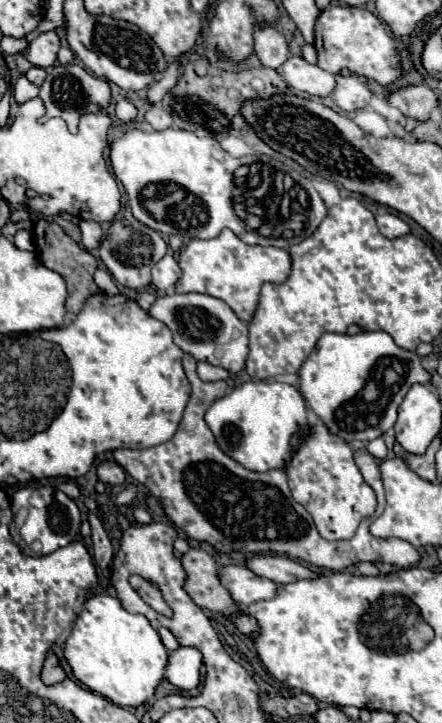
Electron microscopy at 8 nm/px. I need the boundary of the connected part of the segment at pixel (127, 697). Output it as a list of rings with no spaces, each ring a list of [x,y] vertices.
[[[93,594],[85,600],[63,654],[79,682],[119,706],[139,706],[149,700],[167,666],[167,650],[149,620],[127,612],[121,600],[109,594]]]

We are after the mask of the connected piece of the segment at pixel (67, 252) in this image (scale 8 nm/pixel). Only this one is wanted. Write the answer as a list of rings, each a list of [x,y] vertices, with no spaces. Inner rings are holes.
[[[39,220],[39,222],[35,224],[35,228],[33,228],[33,240],[35,240],[35,250],[37,250],[39,260],[41,260],[49,270],[57,272],[57,274],[65,280],[65,284],[67,284],[67,292],[69,292],[67,304],[65,304],[67,312],[79,314],[81,308],[85,306],[87,298],[99,292],[99,288],[97,288],[95,282],[93,282],[93,272],[97,270],[97,260],[95,260],[95,256],[91,256],[85,248],[81,248],[79,244],[75,244],[75,242],[61,230],[61,226],[57,226],[57,224],[53,224],[53,222],[47,222],[47,220]]]

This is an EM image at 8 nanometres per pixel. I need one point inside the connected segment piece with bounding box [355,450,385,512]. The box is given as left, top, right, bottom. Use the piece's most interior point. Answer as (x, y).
(367, 464)

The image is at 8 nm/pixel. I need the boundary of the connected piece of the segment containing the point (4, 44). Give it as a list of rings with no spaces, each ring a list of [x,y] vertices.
[[[37,28],[35,32],[31,32],[29,36],[25,36],[25,38],[11,38],[11,36],[3,36],[3,38],[1,38],[1,48],[3,48],[3,52],[7,52],[7,54],[11,54],[11,56],[21,54],[23,50],[27,50],[27,44],[29,44],[37,34],[41,34],[39,28]]]

